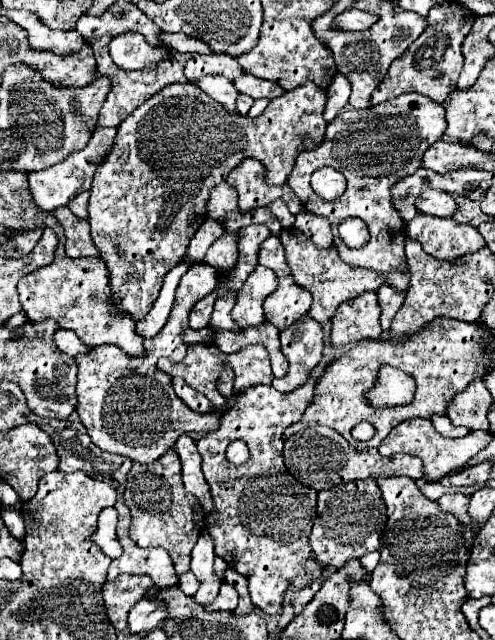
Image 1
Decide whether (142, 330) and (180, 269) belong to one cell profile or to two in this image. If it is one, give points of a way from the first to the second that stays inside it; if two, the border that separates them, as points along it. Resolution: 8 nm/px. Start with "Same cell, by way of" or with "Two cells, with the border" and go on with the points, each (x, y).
Same cell, by way of (159, 315)

